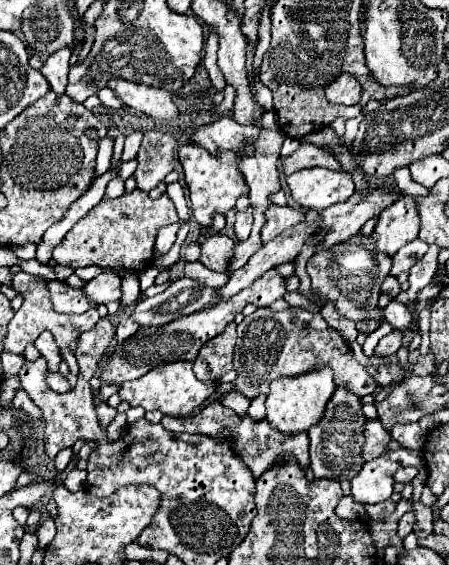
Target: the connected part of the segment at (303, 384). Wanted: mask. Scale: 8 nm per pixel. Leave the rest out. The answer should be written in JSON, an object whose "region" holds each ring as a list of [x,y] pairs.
{"region":[[[324,365],[302,375],[274,379],[270,383],[270,395],[266,397],[266,419],[270,421],[270,425],[288,435],[308,431],[310,425],[314,425],[320,419],[320,415],[324,413],[324,403],[328,403],[332,391],[336,389],[332,375],[332,367]]]}

